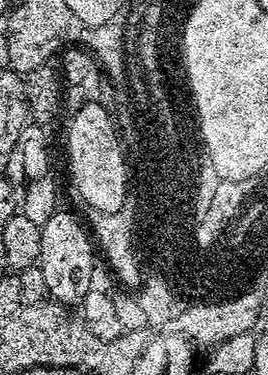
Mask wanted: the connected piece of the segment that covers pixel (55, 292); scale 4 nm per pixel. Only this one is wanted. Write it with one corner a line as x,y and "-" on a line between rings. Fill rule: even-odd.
58,210
41,225
43,254
39,266
43,270
43,278
47,281
50,297
56,303
66,306
80,306
83,298
87,298
87,294
95,288
93,284
95,244
86,225
82,221
81,224
71,213

